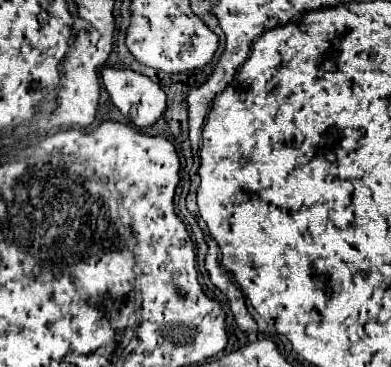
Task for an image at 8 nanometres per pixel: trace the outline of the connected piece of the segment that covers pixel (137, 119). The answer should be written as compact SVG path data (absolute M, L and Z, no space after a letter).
M103 69L103 85L111 95L111 101L119 111L129 117L129 109L135 107L135 115L131 115L131 123L139 129L145 129L157 123L165 109L165 93L163 89L153 83L149 77L129 71L129 69Z

